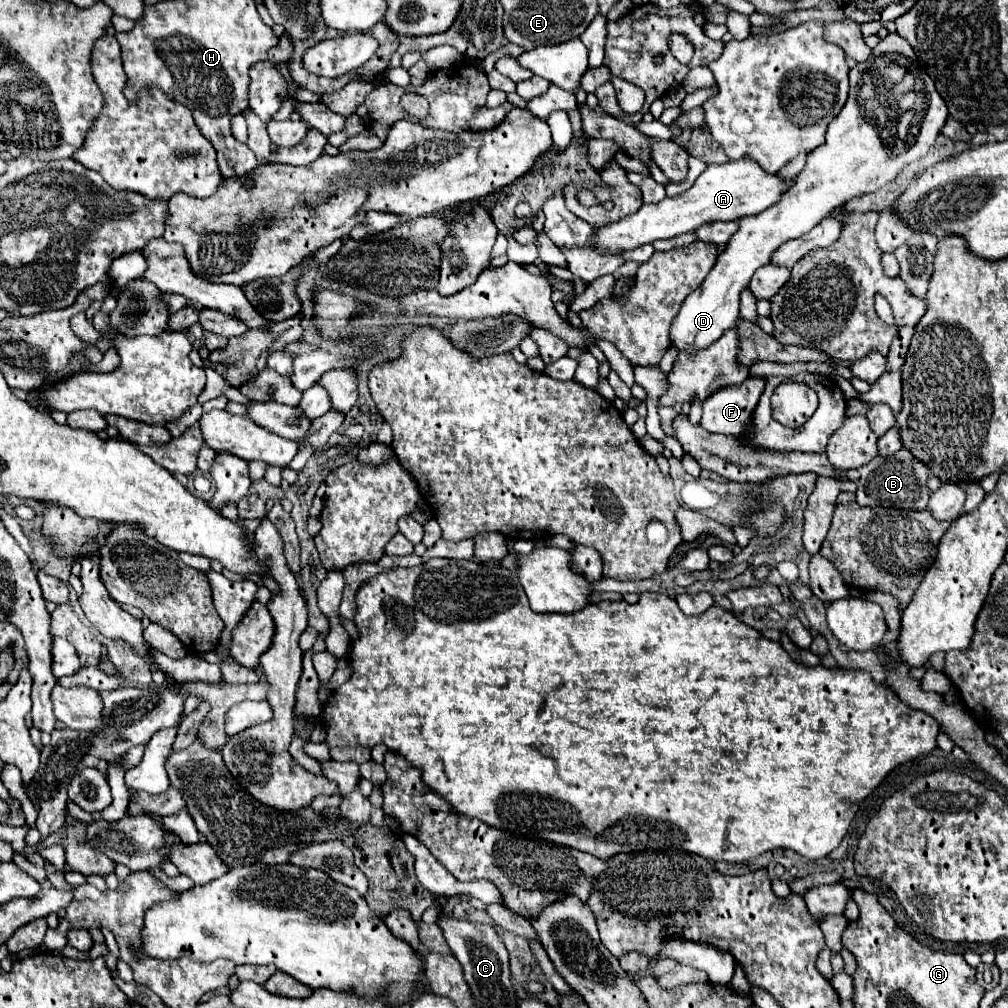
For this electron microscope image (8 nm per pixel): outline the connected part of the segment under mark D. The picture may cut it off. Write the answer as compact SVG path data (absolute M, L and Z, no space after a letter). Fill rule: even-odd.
M890 33L872 49L872 55L866 61L850 69L850 97L838 117L830 121L826 143L808 153L804 169L794 177L778 203L754 217L742 217L738 221L740 229L726 243L704 283L686 297L680 313L674 317L670 327L672 347L690 355L720 339L724 331L736 325L740 291L750 283L758 267L770 263L772 253L782 243L808 233L818 221L854 197L878 191L894 181L908 163L922 159L930 151L948 119L948 107L934 89L934 81L930 81L926 71L918 65L914 49L908 49L910 44L904 38ZM906 79L914 81L910 89L904 85ZM916 83L918 99L914 99ZM918 101L924 115L922 119L910 119L910 137L904 137L898 133L898 125L904 111L918 105Z

